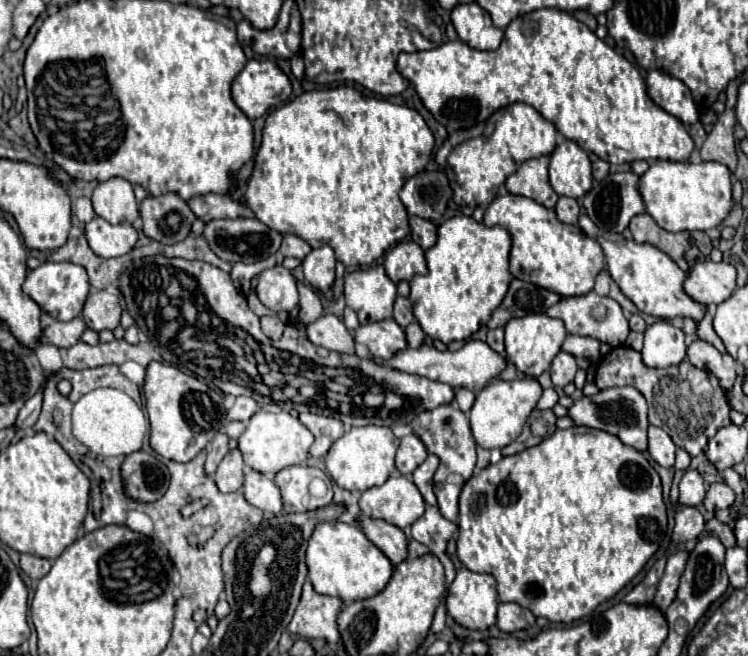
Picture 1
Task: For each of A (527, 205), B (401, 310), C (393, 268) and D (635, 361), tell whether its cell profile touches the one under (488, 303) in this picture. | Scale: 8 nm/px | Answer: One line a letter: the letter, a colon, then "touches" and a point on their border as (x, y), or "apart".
A: touches (507, 231)
B: touches (412, 308)
C: touches (426, 266)
D: apart

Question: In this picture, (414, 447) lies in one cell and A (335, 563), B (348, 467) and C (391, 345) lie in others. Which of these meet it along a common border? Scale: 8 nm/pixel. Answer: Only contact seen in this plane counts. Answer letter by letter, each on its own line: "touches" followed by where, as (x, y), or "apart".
A: apart
B: touches (394, 457)
C: apart

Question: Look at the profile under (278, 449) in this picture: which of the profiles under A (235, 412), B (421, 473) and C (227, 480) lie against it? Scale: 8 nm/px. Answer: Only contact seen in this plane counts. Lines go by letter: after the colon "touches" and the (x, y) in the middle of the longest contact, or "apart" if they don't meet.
A: touches (253, 414)
B: apart
C: touches (242, 455)

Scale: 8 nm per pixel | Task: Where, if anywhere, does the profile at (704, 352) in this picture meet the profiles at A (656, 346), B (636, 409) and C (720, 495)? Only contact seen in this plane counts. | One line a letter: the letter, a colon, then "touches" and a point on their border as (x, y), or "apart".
A: touches (686, 348)
B: apart
C: apart

